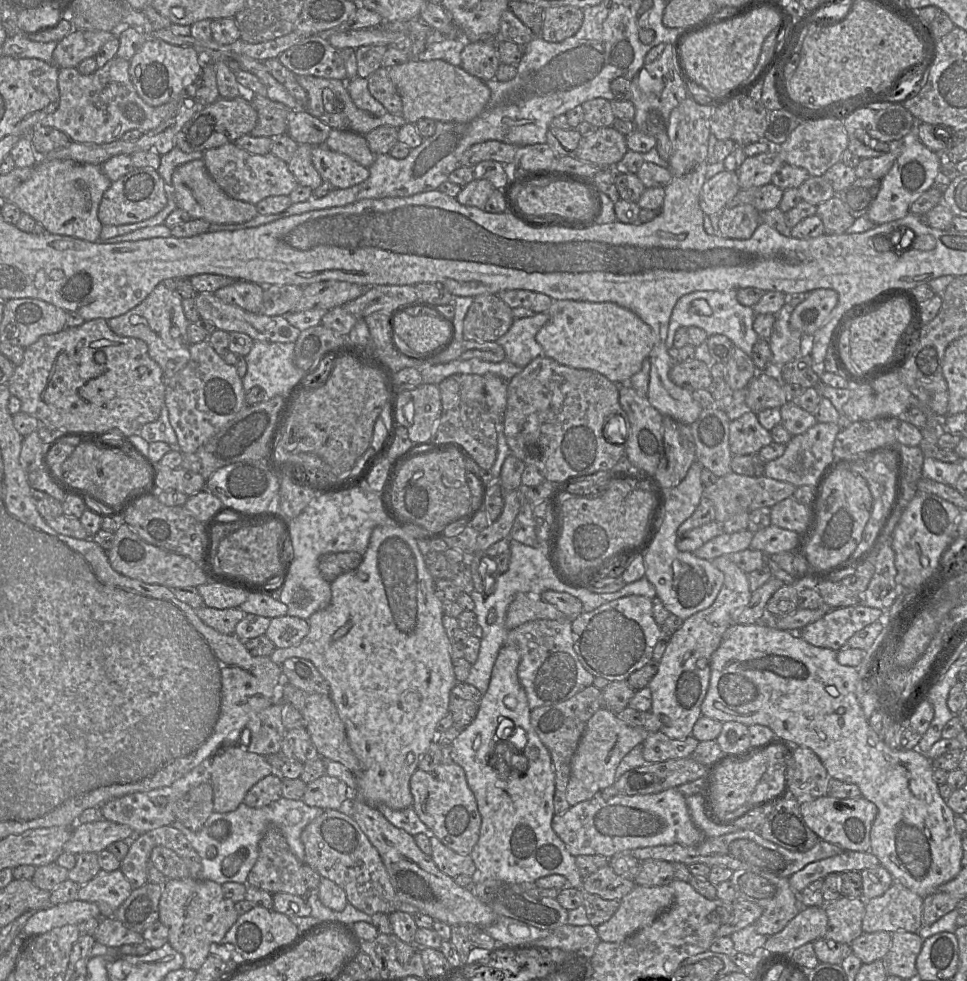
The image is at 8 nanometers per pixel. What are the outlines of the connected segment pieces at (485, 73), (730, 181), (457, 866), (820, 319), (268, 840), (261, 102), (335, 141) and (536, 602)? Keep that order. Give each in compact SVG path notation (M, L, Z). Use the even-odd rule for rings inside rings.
M467 42L461 52L461 67L469 74L488 81L494 79L500 64L496 42Z
M725 169L704 182L699 205L706 215L720 213L740 189L736 171Z
M436 836L429 838L432 848L431 857L438 869L455 878L458 875L472 876L477 868L470 855L461 855L445 846Z
M816 289L807 293L790 316L790 325L805 338L811 338L830 316L838 303L838 293L833 289Z
M268 826L264 837L259 843L259 856L249 872L247 884L272 894L285 892L302 897L307 891L317 891L321 877L309 865L300 862L296 858L290 851L284 835L277 827Z
M249 95L249 97L258 114L257 124L249 135L276 137L286 134L290 109L280 102L270 100L267 96Z
M332 129L325 146L350 157L366 168L369 168L375 160L375 154L371 152L365 136L355 132Z
M517 593L508 607L505 625L511 630L533 620L558 620L566 617L554 605L544 601L541 596L534 593Z

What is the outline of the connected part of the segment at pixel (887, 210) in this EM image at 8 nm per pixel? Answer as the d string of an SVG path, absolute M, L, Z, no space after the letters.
M916 128L898 143L898 157L890 171L882 178L879 193L867 212L867 217L875 225L904 218L910 212L911 204L922 193L933 187L941 176L941 155L920 141Z

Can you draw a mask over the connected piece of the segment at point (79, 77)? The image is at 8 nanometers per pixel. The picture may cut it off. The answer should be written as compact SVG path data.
M114 57L103 67L97 68L95 72L89 75L81 74L77 68L59 68L59 106L53 113L43 117L38 125L54 127L64 132L73 142L104 144L120 140L125 132L133 129L137 129L144 134L173 117L188 96L189 90L180 93L163 105L150 106L138 95L129 75L129 65L129 60Z

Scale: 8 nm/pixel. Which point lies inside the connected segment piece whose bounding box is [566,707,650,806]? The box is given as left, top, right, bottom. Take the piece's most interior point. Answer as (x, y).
(606, 739)

